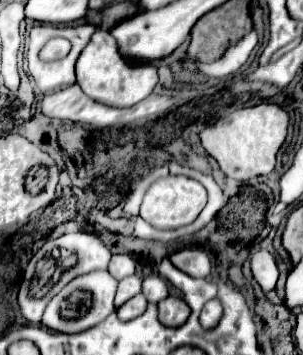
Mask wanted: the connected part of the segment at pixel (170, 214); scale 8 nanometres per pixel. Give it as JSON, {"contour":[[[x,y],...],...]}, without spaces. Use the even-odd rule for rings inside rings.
{"contour":[[[169,174],[165,178],[155,180],[145,192],[143,204],[141,204],[141,218],[159,230],[173,230],[173,228],[191,224],[199,216],[199,210],[203,210],[205,202],[207,202],[207,192],[197,180]]]}

